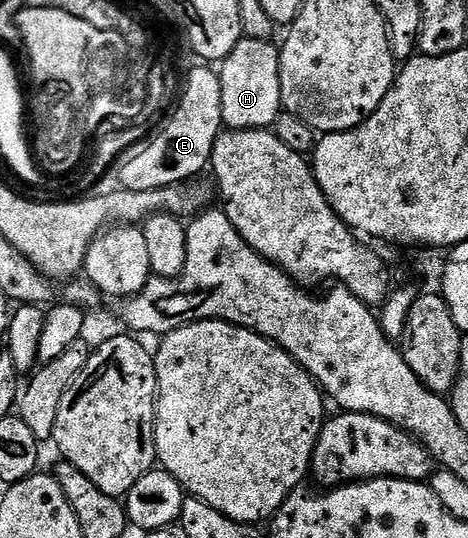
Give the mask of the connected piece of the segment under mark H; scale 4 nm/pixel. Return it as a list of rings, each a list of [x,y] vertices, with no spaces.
[[[242,38],[219,65],[222,121],[232,130],[268,130],[282,112],[280,103],[280,48],[268,40]]]

